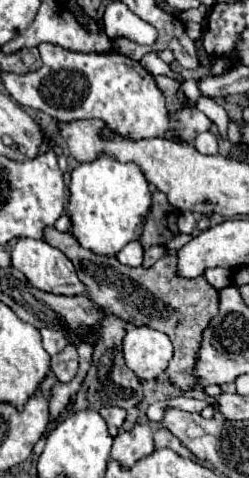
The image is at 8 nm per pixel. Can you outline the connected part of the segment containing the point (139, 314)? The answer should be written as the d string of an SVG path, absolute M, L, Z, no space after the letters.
M55 228L47 230L45 240L53 248L59 248L75 264L77 274L95 304L127 318L133 326L149 326L169 336L175 348L165 370L171 386L181 392L199 388L199 380L195 376L197 352L201 350L203 330L219 314L219 292L205 278L175 278L175 256L165 256L151 268L131 268L123 266L115 256L103 256L81 248L71 234L61 234Z

